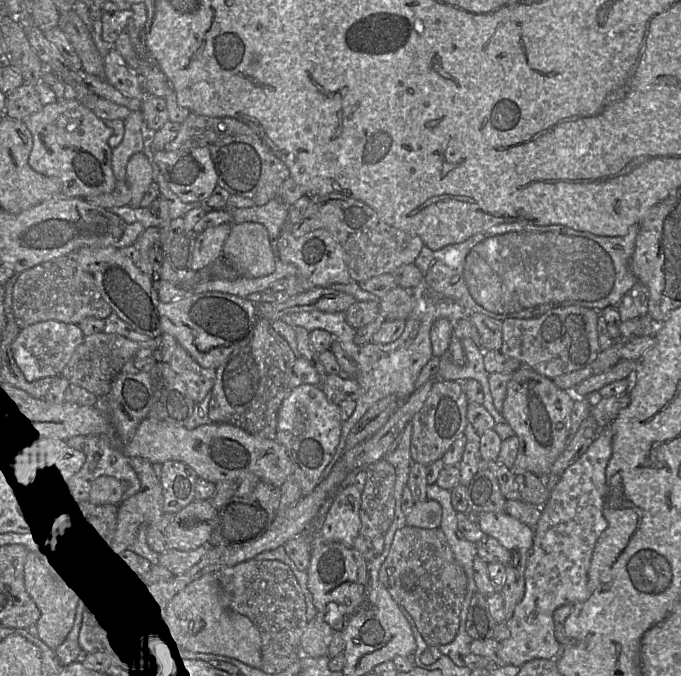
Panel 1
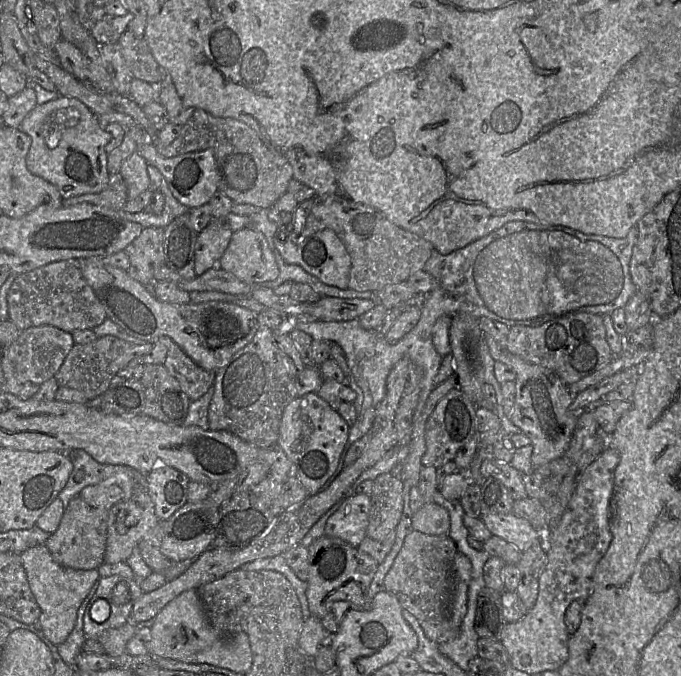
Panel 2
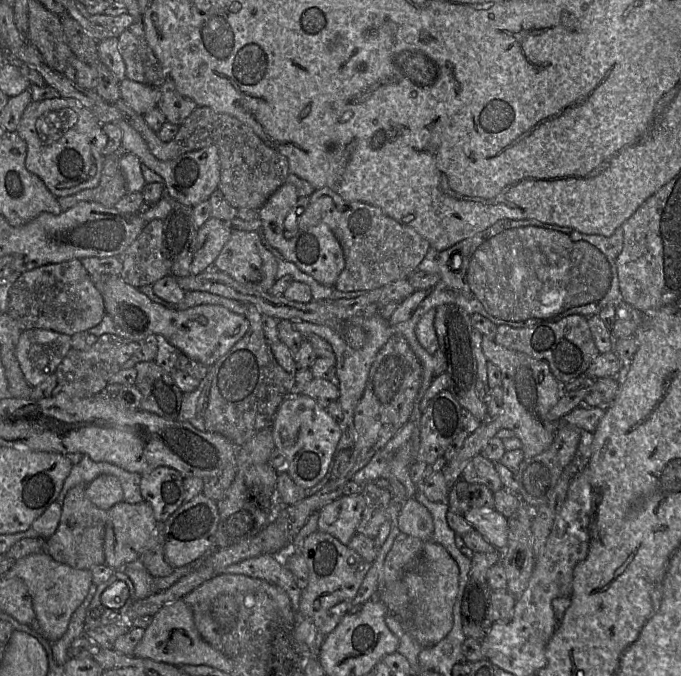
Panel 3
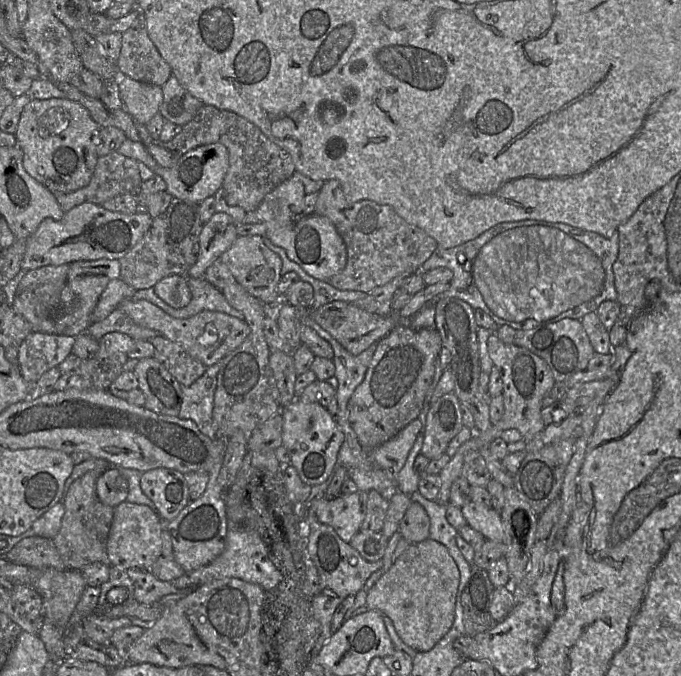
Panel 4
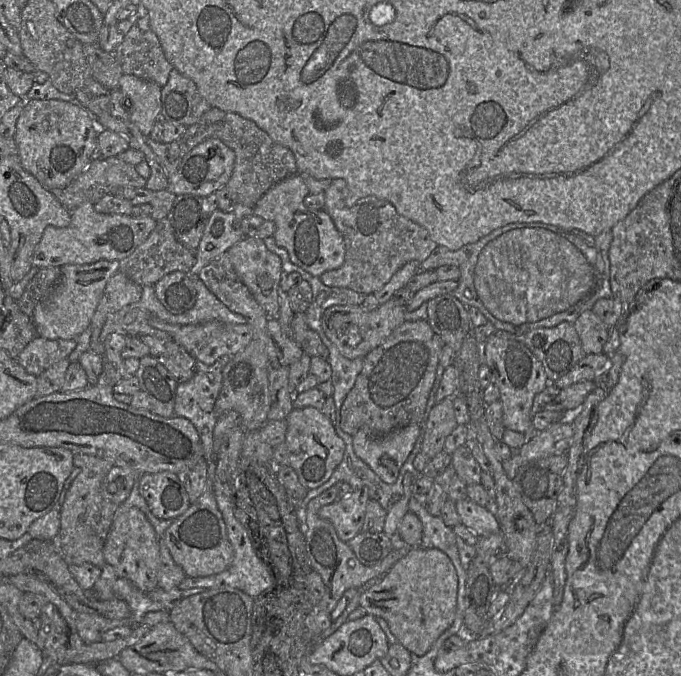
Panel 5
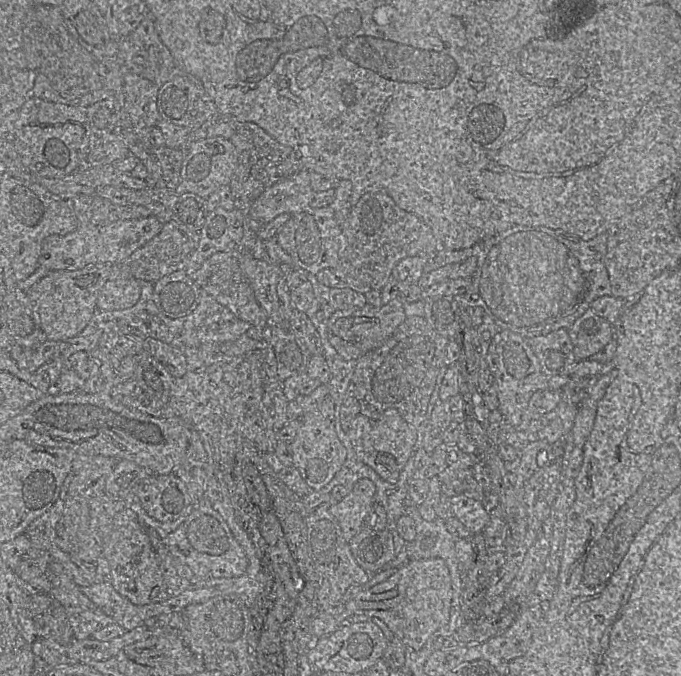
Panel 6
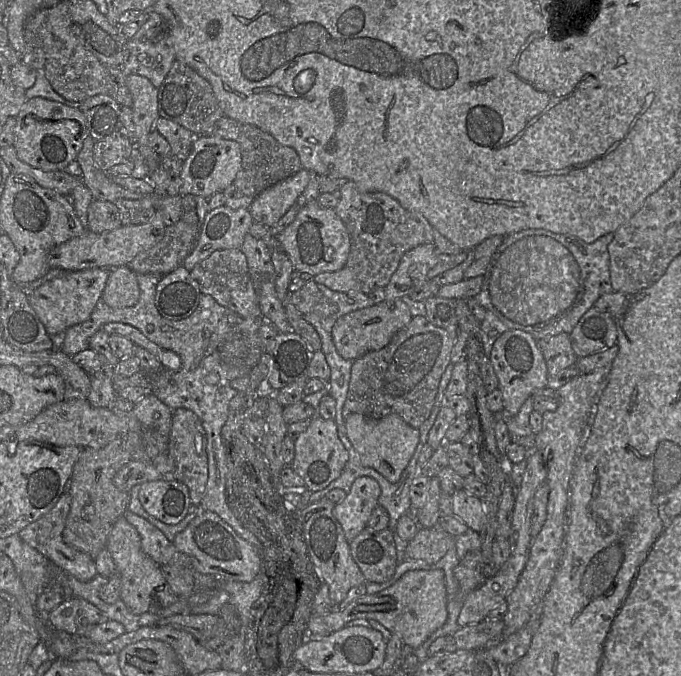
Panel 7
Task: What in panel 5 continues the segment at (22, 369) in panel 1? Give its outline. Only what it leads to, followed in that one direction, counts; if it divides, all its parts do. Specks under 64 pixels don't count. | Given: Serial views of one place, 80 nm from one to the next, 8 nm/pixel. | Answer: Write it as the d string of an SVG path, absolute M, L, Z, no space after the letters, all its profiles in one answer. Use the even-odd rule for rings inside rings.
M36 335L22 350L17 361L28 373L38 377L53 364L67 359L76 345L76 339L50 340Z

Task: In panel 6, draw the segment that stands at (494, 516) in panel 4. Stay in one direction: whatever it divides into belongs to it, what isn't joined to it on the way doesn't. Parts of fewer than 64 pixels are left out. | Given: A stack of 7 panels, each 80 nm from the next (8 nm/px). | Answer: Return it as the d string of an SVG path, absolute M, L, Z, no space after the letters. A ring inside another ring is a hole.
M461 494L451 498L452 511L473 534L482 534L490 521L490 508L483 502Z

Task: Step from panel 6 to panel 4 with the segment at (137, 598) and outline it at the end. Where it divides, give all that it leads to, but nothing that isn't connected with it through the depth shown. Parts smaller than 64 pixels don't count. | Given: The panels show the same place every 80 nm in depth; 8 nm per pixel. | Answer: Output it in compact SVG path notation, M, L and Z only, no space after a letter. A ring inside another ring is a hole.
M120 503L113 508L113 517L106 541L110 566L126 571L138 568L150 572L161 552L161 525L157 515L147 506Z

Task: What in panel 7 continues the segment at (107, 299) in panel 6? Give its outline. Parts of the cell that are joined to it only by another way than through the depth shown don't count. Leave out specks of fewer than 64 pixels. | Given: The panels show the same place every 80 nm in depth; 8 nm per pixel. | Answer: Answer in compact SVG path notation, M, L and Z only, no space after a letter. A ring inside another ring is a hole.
M120 266L110 271L101 300L111 308L134 306L140 298L137 274L128 266Z

